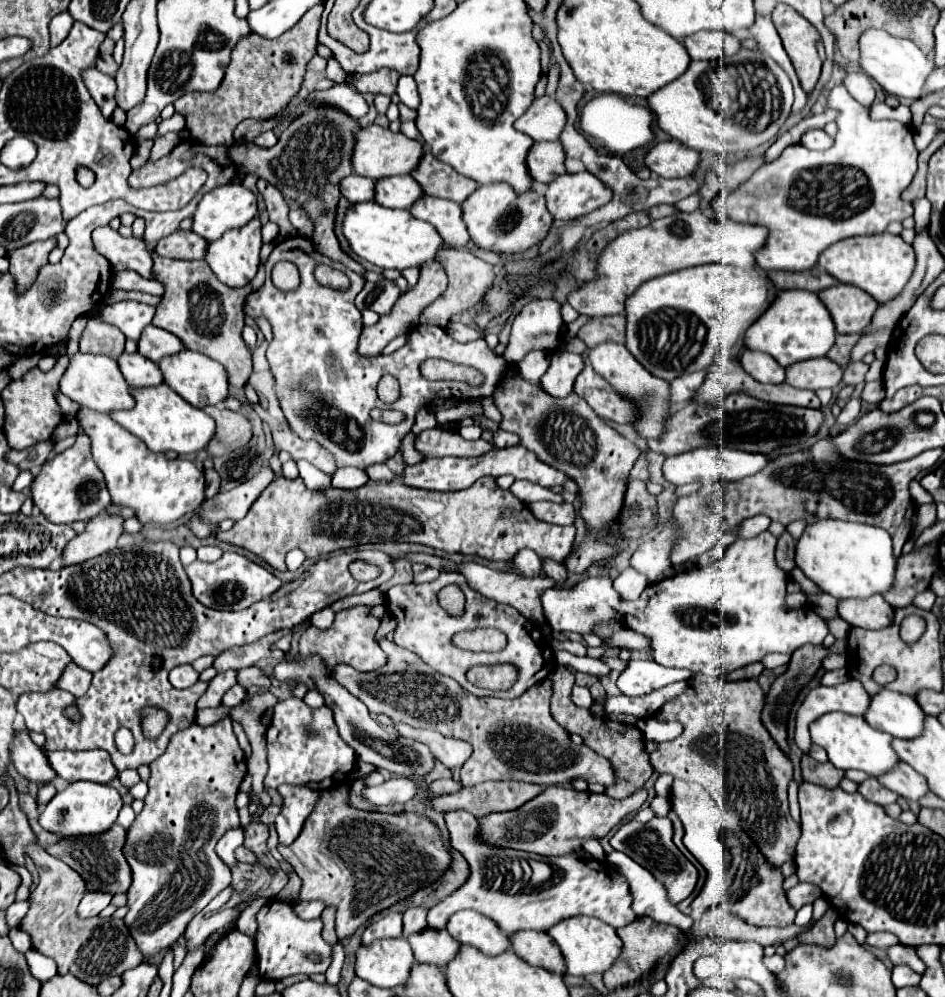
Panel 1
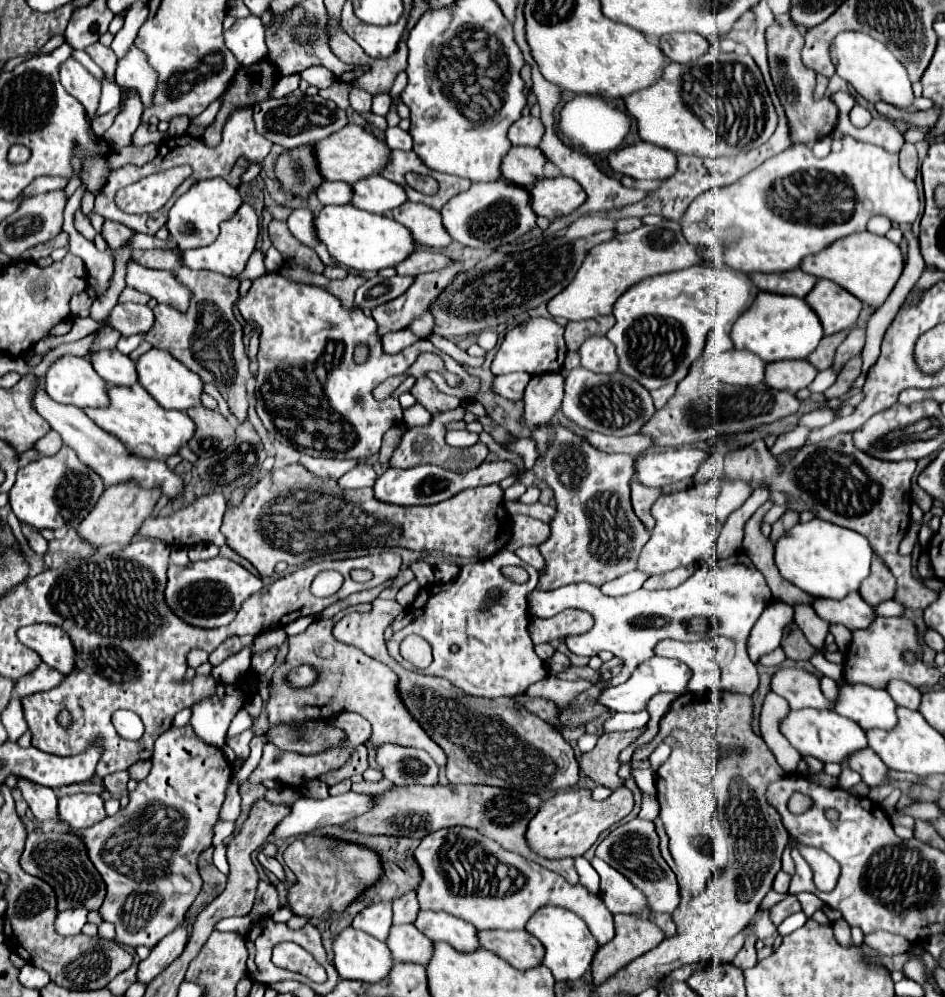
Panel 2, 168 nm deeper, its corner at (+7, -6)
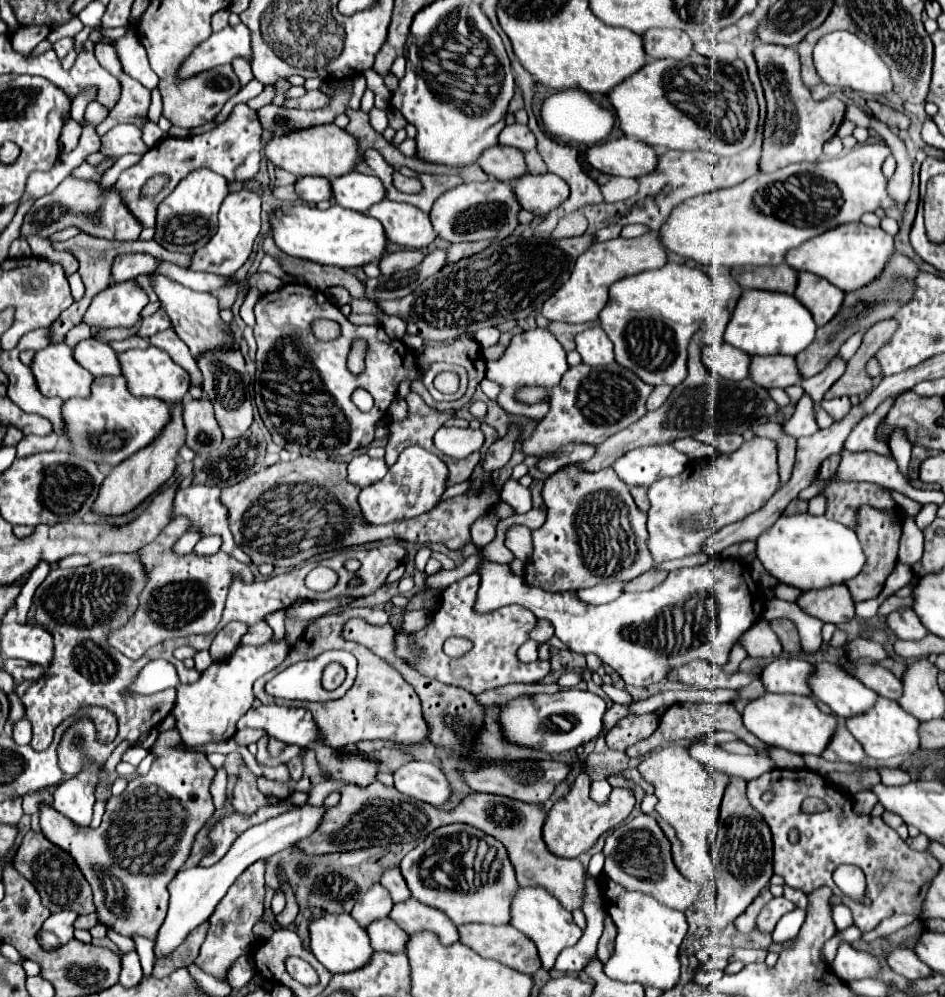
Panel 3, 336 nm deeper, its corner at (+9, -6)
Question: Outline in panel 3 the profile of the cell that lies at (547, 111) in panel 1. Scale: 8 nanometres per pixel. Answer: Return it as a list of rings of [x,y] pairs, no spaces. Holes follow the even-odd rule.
[[[512,123],[512,125],[504,127],[500,137],[498,137],[498,143],[508,145],[508,147],[516,147],[516,149],[520,149],[524,153],[536,149],[534,133],[526,125],[518,125],[518,123]]]

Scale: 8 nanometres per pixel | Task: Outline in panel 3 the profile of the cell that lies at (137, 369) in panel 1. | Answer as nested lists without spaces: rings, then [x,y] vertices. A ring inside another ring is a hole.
[[[94,337],[80,341],[74,347],[72,355],[94,377],[98,377],[98,375],[120,375],[120,363],[118,363],[118,357],[112,351],[112,347],[94,339]]]

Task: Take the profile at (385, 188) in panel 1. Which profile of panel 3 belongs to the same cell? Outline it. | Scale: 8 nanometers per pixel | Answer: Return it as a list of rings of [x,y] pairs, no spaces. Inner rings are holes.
[[[356,171],[330,179],[330,187],[334,203],[360,213],[384,199],[384,185],[380,183],[380,179]]]

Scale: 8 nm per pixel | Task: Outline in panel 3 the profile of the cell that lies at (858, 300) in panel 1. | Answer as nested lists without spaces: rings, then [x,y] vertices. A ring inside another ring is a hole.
[[[800,271],[794,297],[808,307],[818,327],[826,325],[840,309],[840,303],[844,299],[844,291],[834,287],[830,281],[816,277],[814,273]]]

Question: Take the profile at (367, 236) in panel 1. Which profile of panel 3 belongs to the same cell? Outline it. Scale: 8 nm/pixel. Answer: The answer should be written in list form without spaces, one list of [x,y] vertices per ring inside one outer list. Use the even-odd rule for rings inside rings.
[[[312,205],[280,207],[270,215],[270,229],[270,237],[274,239],[276,247],[280,247],[280,251],[286,255],[342,269],[378,263],[388,243],[382,225],[376,223],[376,219],[340,205],[332,205],[330,209],[318,209]]]

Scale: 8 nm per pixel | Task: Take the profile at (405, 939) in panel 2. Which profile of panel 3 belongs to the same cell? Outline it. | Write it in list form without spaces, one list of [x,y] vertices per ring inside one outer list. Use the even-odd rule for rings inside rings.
[[[388,917],[378,919],[376,923],[370,923],[366,927],[366,933],[370,937],[374,951],[388,951],[388,953],[400,953],[406,947],[408,935]]]

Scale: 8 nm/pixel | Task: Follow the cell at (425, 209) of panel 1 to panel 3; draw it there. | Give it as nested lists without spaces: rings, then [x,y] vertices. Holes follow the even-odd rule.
[[[384,199],[372,205],[366,215],[378,219],[384,227],[386,239],[400,247],[426,249],[436,239],[430,215],[408,203],[394,203]]]

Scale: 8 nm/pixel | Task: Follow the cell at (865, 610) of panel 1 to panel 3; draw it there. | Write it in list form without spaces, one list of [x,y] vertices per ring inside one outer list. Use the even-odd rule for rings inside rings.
[[[832,585],[832,587],[824,587],[820,591],[802,591],[800,599],[796,599],[796,605],[824,621],[824,623],[846,623],[854,617],[854,601],[846,589],[846,585]]]

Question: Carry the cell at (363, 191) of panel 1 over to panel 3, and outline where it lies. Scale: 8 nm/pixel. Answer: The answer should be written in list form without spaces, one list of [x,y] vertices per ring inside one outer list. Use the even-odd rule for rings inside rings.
[[[300,177],[296,183],[296,193],[306,203],[320,203],[332,199],[332,189],[324,177]]]

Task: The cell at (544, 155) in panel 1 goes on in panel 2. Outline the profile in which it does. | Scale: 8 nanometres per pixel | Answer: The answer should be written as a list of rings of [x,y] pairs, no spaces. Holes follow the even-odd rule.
[[[512,147],[502,161],[502,175],[512,183],[530,189],[538,179],[544,177],[546,155],[538,147]]]

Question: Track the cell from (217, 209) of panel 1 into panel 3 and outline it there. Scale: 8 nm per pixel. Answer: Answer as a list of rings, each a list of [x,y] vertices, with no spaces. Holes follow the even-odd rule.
[[[207,168],[192,171],[192,175],[188,175],[188,179],[182,179],[176,189],[160,203],[156,213],[156,243],[168,251],[178,253],[192,253],[204,247],[204,243],[208,243],[208,239],[216,233],[216,215],[226,195],[226,179],[220,179],[220,175]]]

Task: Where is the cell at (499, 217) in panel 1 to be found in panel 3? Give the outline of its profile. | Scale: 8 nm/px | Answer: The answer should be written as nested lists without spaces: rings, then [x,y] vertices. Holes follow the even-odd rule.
[[[490,179],[486,183],[462,183],[460,187],[440,195],[430,211],[430,221],[438,237],[446,239],[448,243],[498,239],[510,235],[518,227],[518,211],[520,205],[516,203],[512,187],[504,181]]]

